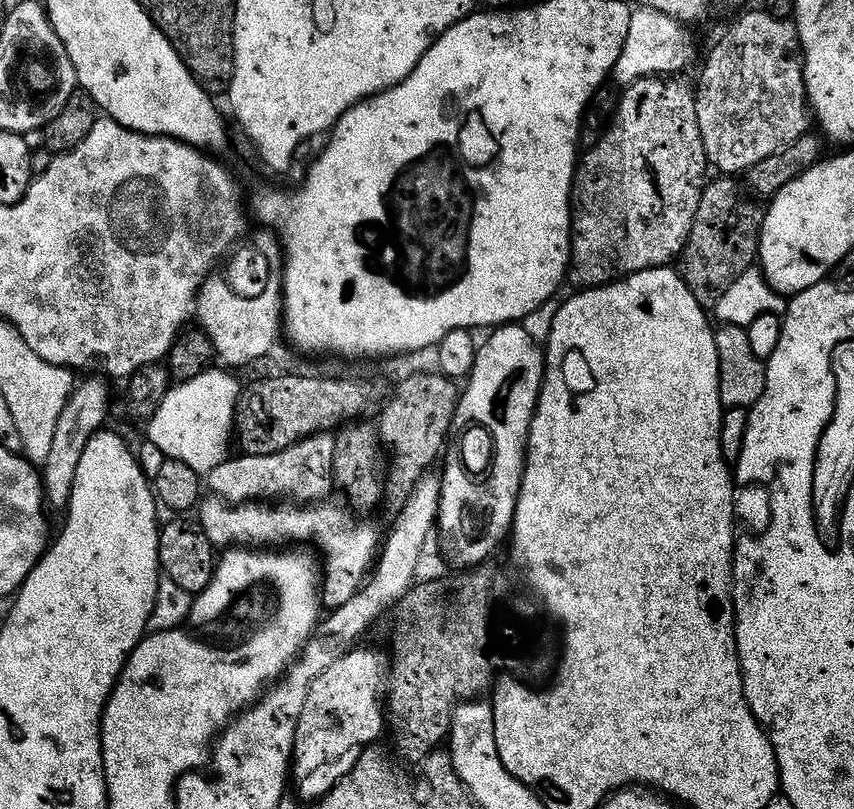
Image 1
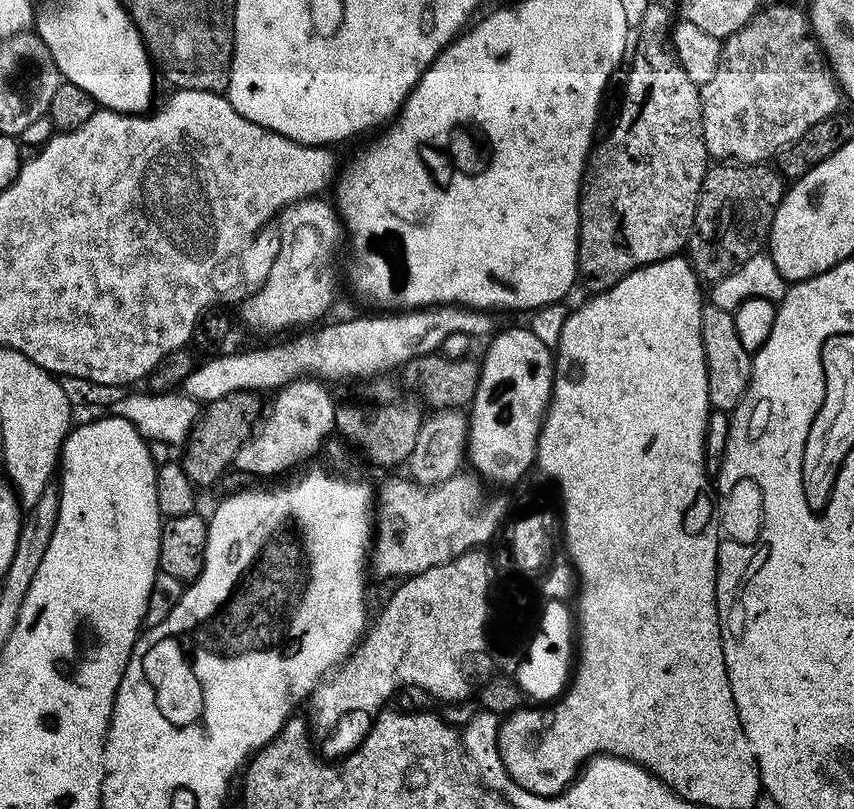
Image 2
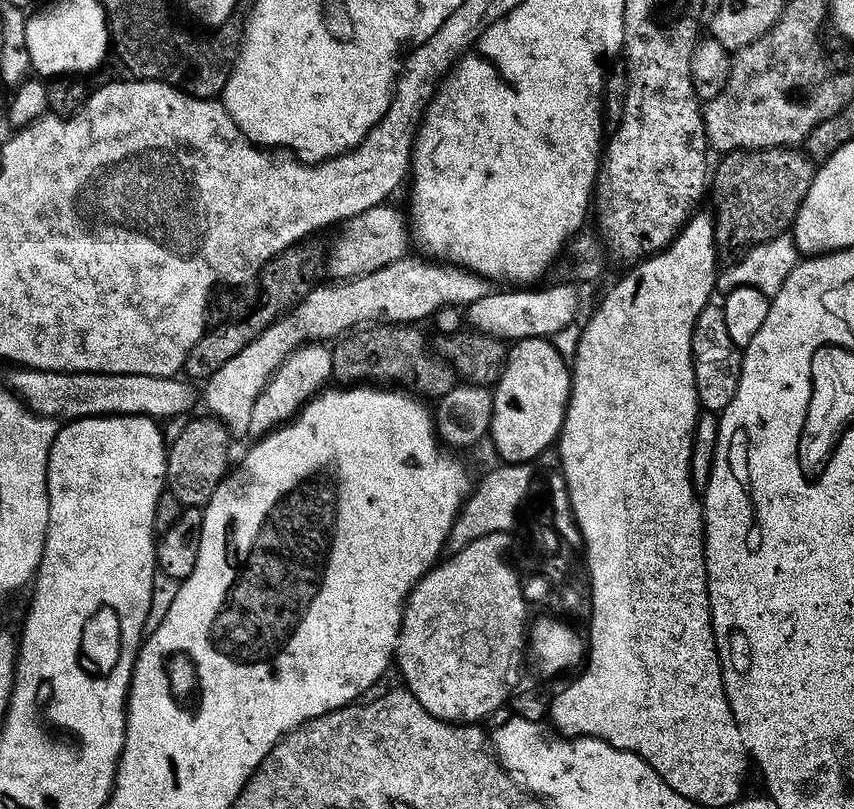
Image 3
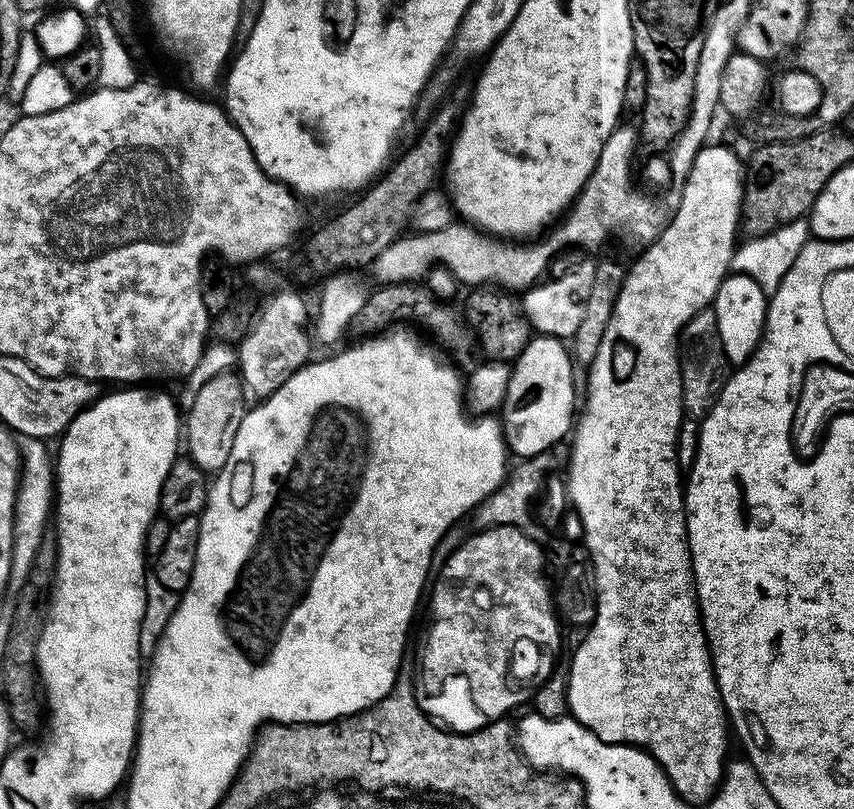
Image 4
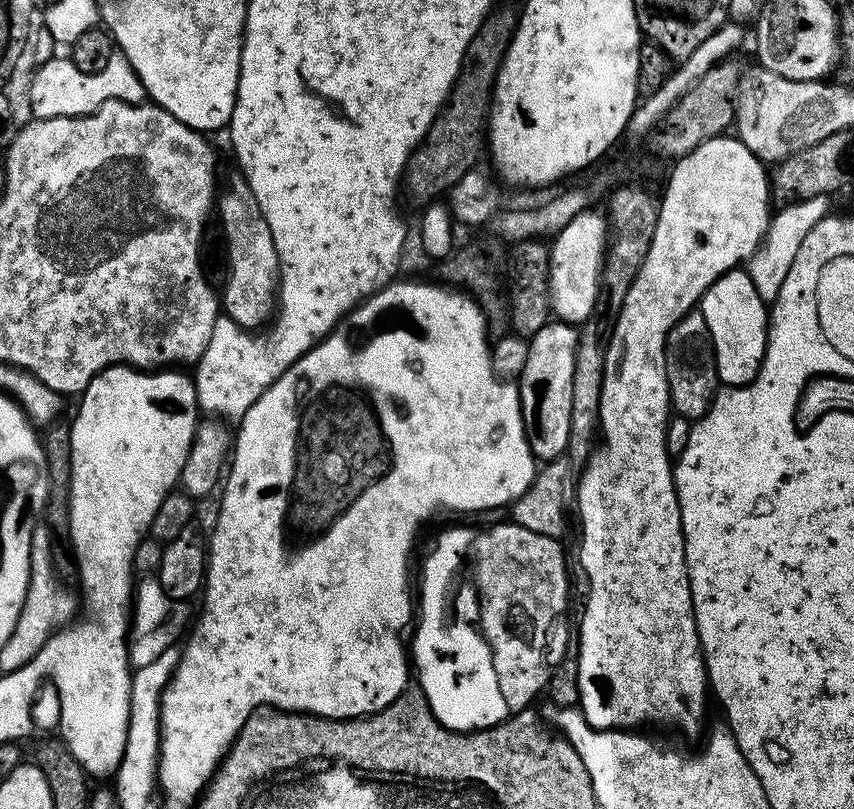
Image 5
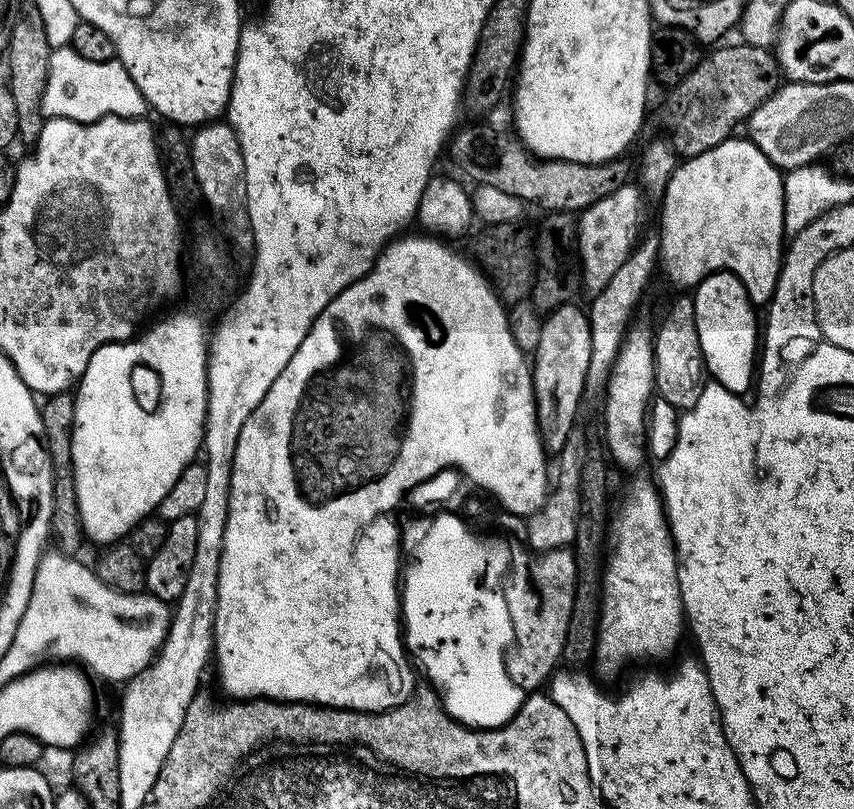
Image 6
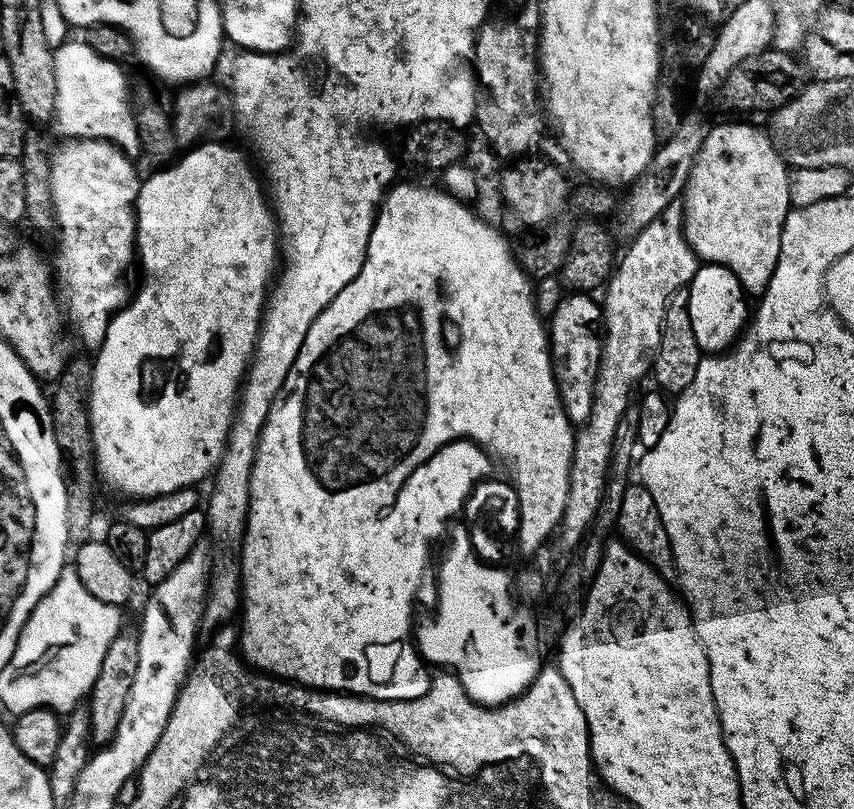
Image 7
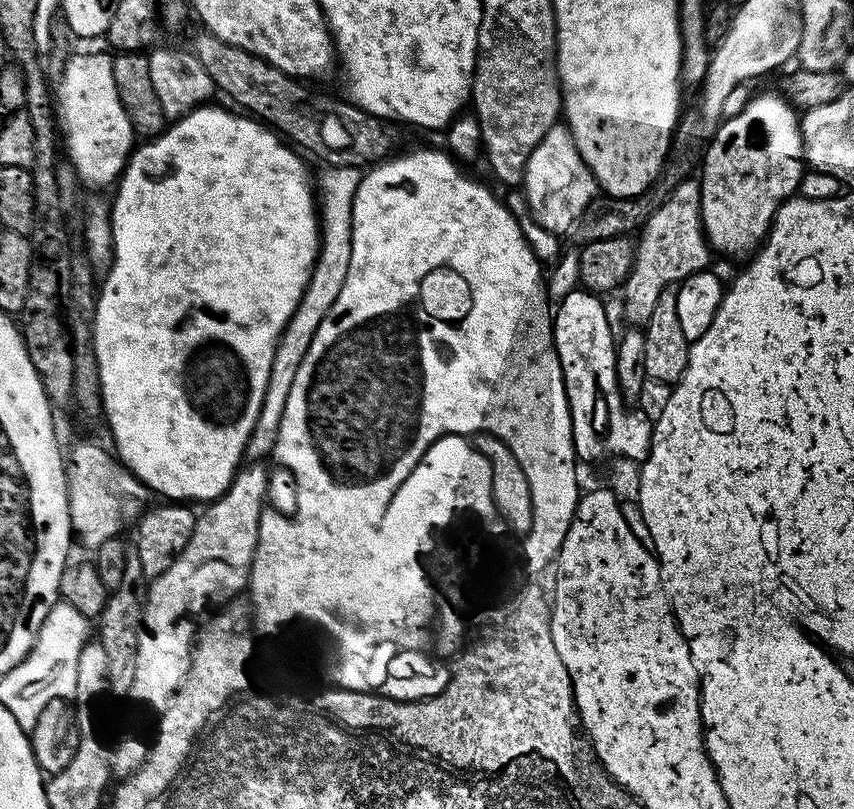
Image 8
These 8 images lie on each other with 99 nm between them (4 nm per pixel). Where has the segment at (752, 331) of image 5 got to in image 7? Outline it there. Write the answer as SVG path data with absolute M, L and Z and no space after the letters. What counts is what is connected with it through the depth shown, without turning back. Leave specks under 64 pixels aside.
M701 263L686 291L690 326L694 326L694 338L698 338L701 353L719 354L731 349L745 331L746 321L750 316L750 308L744 305L746 293L740 285L740 280L729 268L723 268L721 264Z

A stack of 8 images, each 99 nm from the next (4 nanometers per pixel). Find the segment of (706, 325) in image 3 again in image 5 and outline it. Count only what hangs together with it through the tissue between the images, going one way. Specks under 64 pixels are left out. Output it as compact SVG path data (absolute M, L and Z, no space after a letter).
M699 310L686 313L668 331L668 347L664 349L664 357L672 399L671 411L689 422L702 419L716 398L720 375L716 369L716 351L712 345L710 330L706 326L706 318Z

